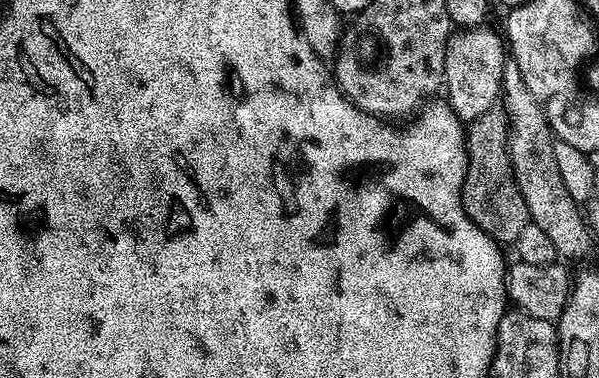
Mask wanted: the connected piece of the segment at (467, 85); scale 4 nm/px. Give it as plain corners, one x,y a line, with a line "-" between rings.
483,25
455,30
446,46
444,99
456,117
466,125
480,117
480,113
488,113
488,109
499,102
502,94
502,70
508,62
508,51
503,36
488,28

